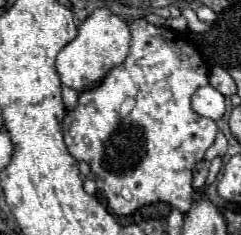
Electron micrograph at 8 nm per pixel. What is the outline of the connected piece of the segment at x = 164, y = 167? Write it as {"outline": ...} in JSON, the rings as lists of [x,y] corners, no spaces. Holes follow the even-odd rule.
{"outline":[[[137,19],[129,25],[131,47],[127,59],[113,67],[95,87],[79,93],[77,105],[63,117],[63,141],[67,151],[91,167],[91,173],[103,181],[103,195],[117,215],[129,215],[143,205],[169,203],[181,213],[189,211],[191,205],[191,171],[195,163],[205,157],[205,151],[215,139],[217,125],[213,119],[201,117],[191,109],[191,95],[197,87],[207,85],[207,67],[193,45],[179,39],[171,29],[155,27],[145,19]],[[126,102],[131,113],[117,123],[117,111]]]}

